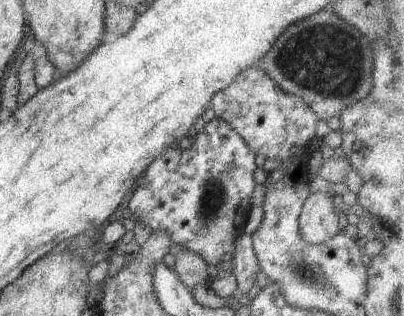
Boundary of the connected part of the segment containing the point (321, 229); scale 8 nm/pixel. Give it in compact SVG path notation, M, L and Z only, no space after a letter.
M310 193L299 216L299 230L303 239L311 245L317 245L336 236L340 232L337 214L339 207L333 193Z

